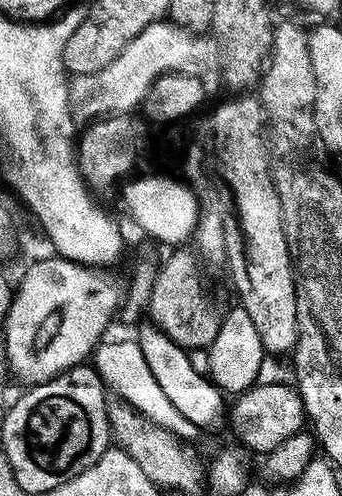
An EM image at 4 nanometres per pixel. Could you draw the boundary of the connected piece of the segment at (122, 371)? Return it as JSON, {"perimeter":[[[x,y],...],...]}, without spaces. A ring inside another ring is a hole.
{"perimeter":[[[126,339],[124,341],[114,341],[105,345],[103,351],[95,350],[92,355],[92,363],[96,371],[103,380],[105,386],[112,388],[123,402],[130,404],[136,411],[140,411],[147,419],[153,420],[159,427],[165,428],[181,438],[183,442],[194,443],[202,432],[194,423],[171,404],[166,393],[158,386],[158,381],[154,380],[154,375],[146,365],[140,344],[137,340]]]}

